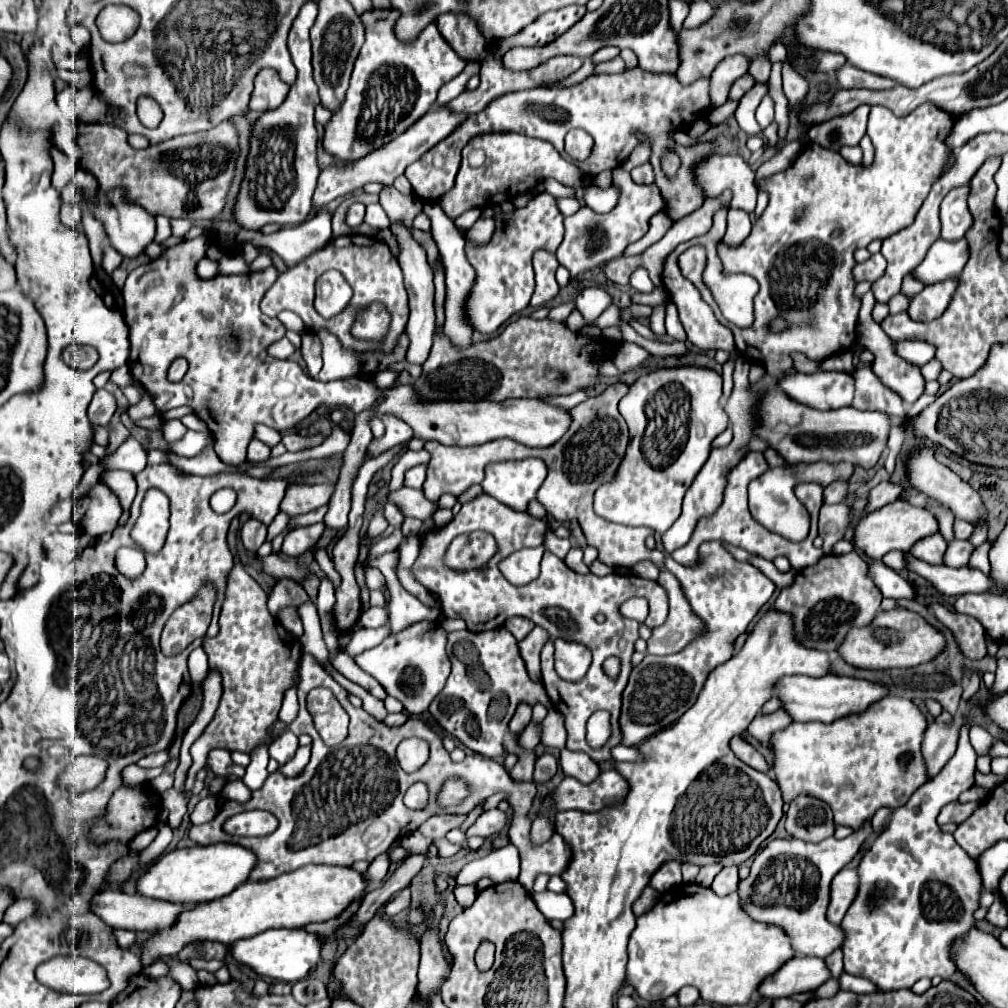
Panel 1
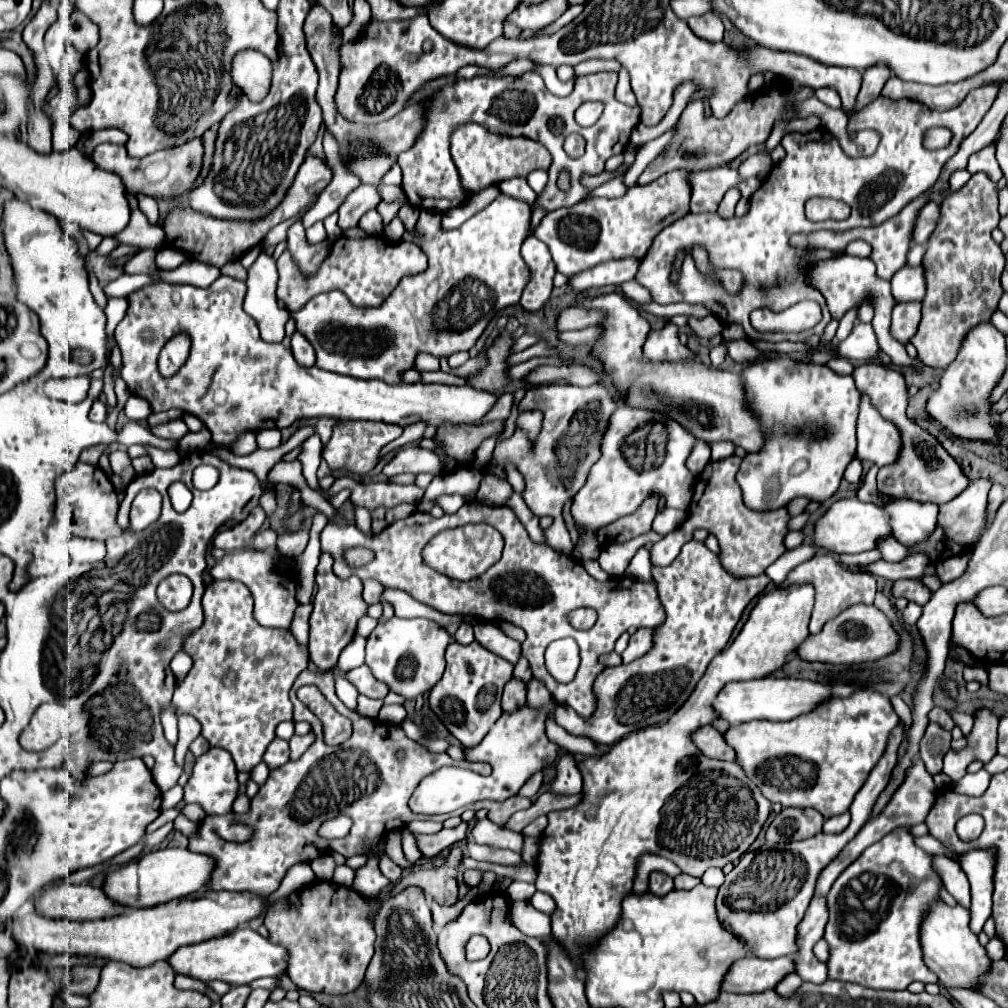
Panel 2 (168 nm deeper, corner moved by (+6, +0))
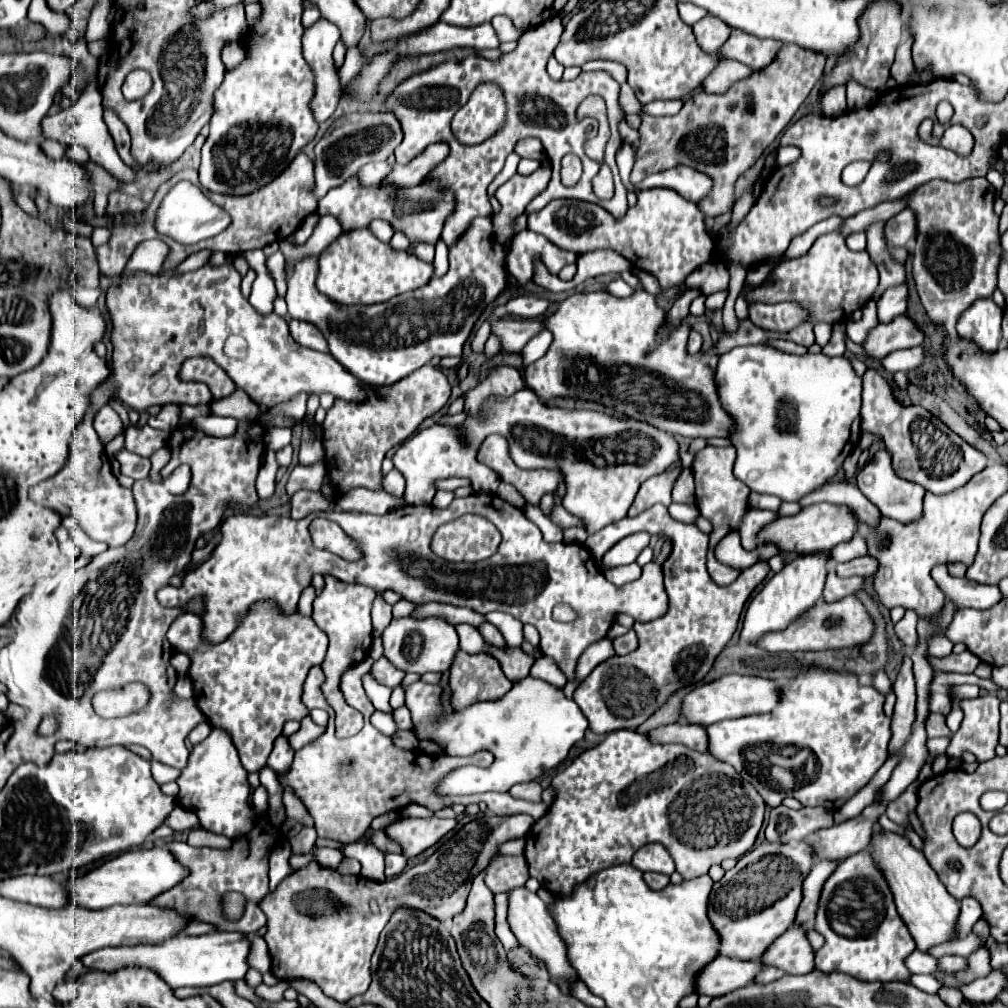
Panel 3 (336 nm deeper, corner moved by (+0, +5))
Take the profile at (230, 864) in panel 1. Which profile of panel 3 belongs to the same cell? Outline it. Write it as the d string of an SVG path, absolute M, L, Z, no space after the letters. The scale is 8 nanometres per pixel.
M152 847L152 849L136 849L120 853L90 873L70 879L70 899L76 905L88 905L88 909L106 909L112 905L132 905L132 903L150 903L160 893L176 887L188 877L188 869L176 861L170 849Z

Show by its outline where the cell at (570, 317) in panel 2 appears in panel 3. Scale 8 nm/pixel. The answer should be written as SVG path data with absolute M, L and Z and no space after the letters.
M498 319L492 323L492 333L502 339L504 351L522 351L526 341L536 337L540 331L546 329L542 319Z

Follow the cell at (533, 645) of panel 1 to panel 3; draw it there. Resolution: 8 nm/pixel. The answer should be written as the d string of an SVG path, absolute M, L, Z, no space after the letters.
M484 623L484 625L480 625L480 629L478 629L478 631L482 633L482 637L486 639L486 643L488 643L488 645L498 647L498 649L504 649L504 647L506 647L506 641L504 641L502 633L500 633L492 623Z

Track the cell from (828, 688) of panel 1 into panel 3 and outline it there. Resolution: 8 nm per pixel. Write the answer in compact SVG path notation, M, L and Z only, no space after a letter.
M724 675L712 683L704 683L690 691L684 697L682 713L684 719L698 725L714 725L724 719L738 719L746 715L758 715L758 713L770 713L780 703L780 685L770 679L762 677L746 677L746 675Z

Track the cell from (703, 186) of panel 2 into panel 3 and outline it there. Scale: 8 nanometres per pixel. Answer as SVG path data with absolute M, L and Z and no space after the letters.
M678 165L668 171L646 175L640 183L634 185L634 189L644 191L644 189L652 189L652 187L668 187L668 189L682 193L682 197L686 197L690 201L700 201L710 195L712 185L714 185L714 181L706 173L700 173L692 167Z

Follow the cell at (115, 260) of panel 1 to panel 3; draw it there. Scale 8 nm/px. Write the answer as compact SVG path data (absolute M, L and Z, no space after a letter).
M91 159L83 164L88 173L90 180L96 184L94 187L94 212L97 217L105 216L105 209L108 203L108 195L112 191L118 191L120 184L110 174Z

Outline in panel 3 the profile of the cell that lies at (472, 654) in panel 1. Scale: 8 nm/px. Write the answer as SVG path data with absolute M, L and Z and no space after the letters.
M462 649L456 653L456 657L452 661L448 685L450 685L450 705L454 711L462 711L466 707L470 707L474 703L482 703L482 701L498 701L512 689L512 683L502 673L502 667L496 657L492 657L490 653L470 655Z

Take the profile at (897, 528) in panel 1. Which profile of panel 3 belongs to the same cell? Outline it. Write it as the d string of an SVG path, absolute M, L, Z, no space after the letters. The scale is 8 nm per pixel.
M816 503L804 507L794 517L780 517L760 531L760 543L772 541L780 547L780 551L796 551L796 553L814 553L814 551L830 551L838 543L850 541L858 531L858 517L848 505L834 503Z

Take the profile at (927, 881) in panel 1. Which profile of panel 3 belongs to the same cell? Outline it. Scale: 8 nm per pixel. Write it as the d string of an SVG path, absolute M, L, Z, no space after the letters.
M872 849L844 859L826 881L814 929L826 939L824 947L816 951L816 969L850 973L862 981L910 981L906 957L916 943L896 911L894 895Z

